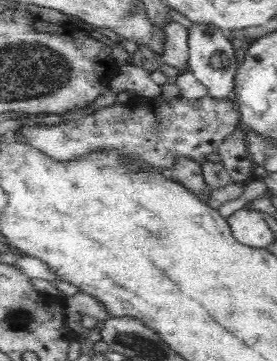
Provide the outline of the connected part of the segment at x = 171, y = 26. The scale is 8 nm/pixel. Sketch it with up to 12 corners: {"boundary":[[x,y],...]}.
{"boundary":[[174,20],[164,25],[161,63],[188,70],[188,30]]}

